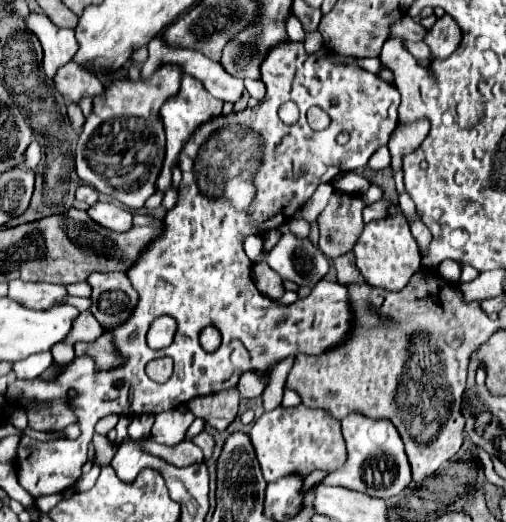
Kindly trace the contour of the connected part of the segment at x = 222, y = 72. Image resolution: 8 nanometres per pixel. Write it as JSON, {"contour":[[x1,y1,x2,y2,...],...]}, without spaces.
{"contour":[[156,37,154,41,150,41,148,53,150,57,141,69,141,77,144,80,154,73,160,63,174,63,180,65,192,77,202,79,206,91,222,101,236,103,244,91,244,81,240,77,230,75,218,61,212,61,194,49,170,49,160,37]]}

